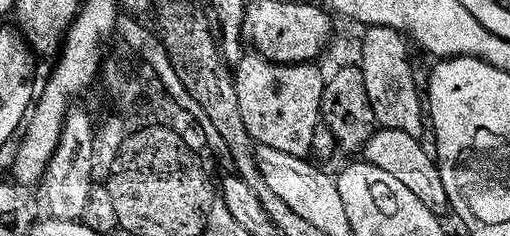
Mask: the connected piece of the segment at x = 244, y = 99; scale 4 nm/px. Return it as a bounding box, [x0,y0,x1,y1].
[235,52,327,158]

